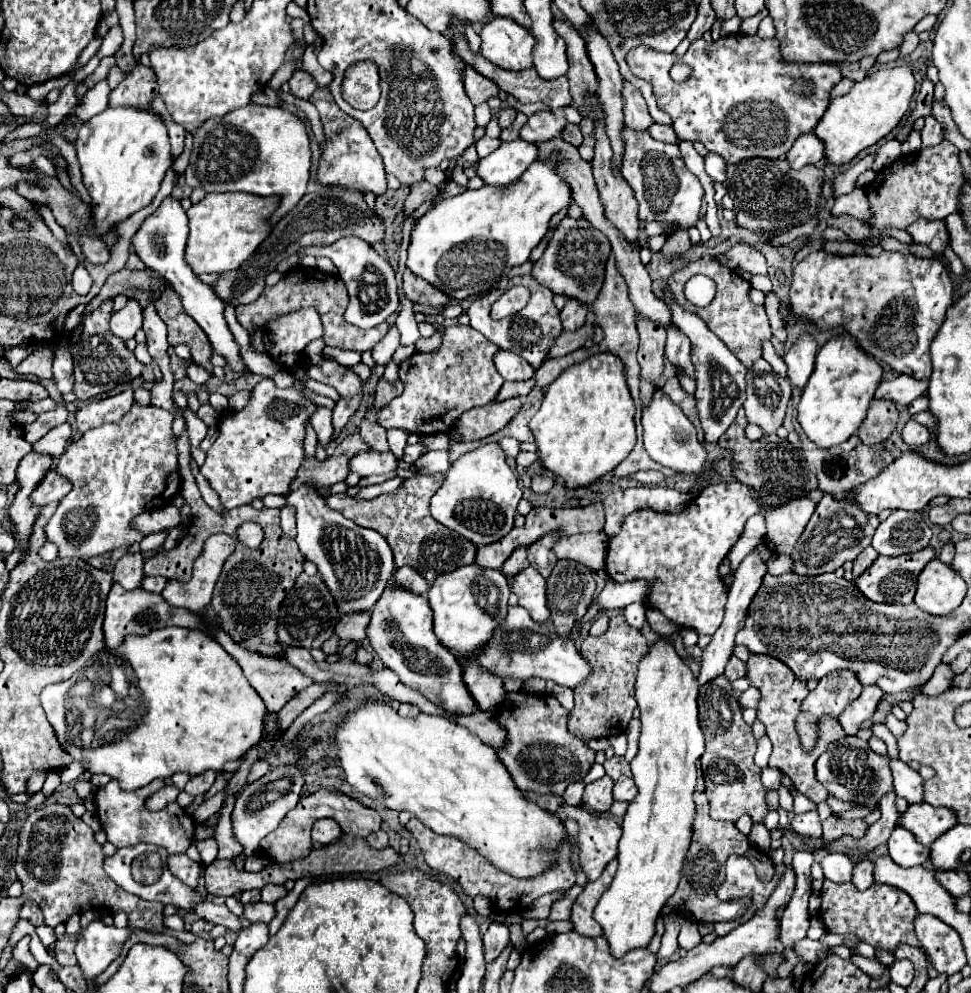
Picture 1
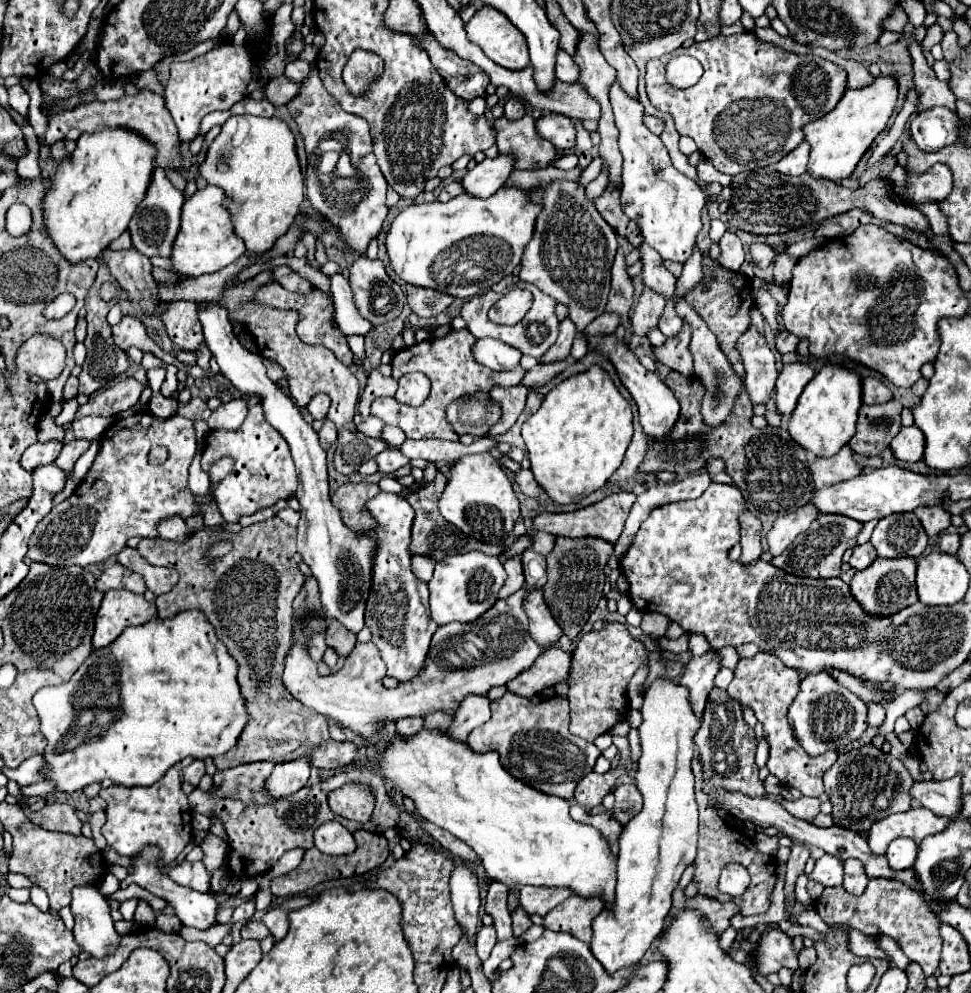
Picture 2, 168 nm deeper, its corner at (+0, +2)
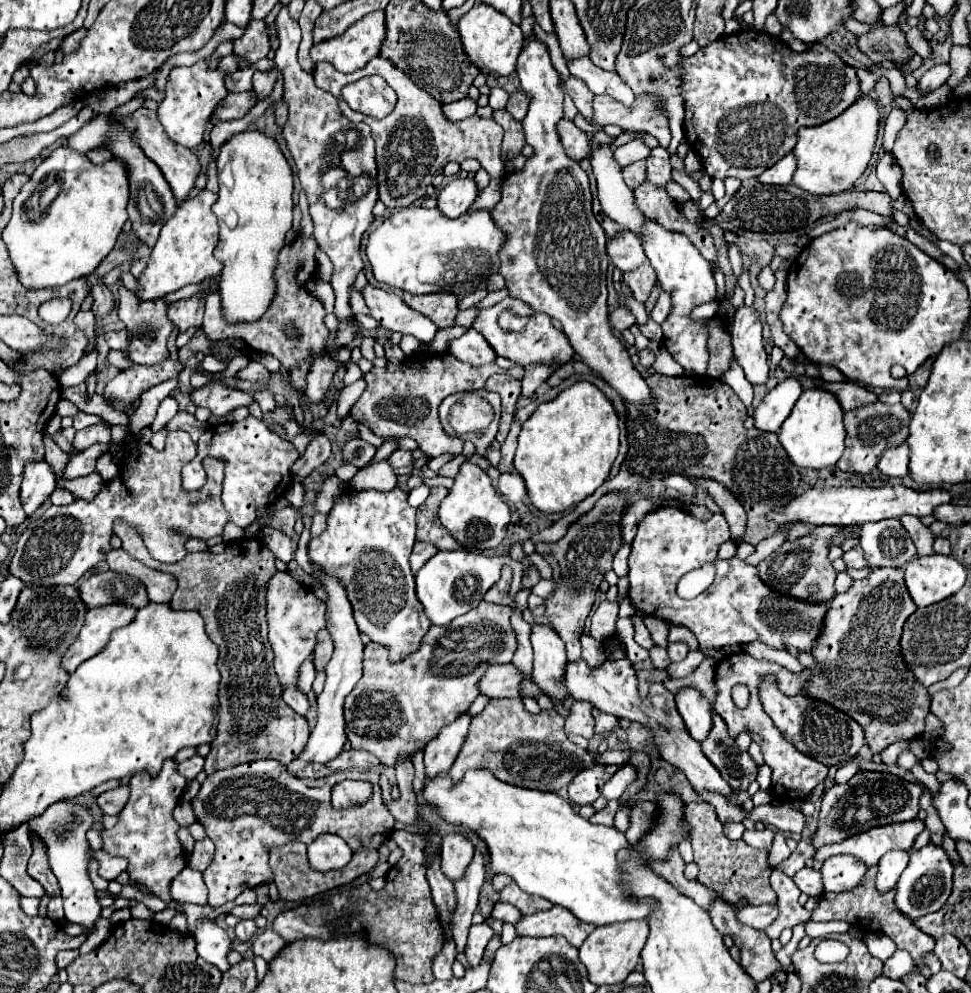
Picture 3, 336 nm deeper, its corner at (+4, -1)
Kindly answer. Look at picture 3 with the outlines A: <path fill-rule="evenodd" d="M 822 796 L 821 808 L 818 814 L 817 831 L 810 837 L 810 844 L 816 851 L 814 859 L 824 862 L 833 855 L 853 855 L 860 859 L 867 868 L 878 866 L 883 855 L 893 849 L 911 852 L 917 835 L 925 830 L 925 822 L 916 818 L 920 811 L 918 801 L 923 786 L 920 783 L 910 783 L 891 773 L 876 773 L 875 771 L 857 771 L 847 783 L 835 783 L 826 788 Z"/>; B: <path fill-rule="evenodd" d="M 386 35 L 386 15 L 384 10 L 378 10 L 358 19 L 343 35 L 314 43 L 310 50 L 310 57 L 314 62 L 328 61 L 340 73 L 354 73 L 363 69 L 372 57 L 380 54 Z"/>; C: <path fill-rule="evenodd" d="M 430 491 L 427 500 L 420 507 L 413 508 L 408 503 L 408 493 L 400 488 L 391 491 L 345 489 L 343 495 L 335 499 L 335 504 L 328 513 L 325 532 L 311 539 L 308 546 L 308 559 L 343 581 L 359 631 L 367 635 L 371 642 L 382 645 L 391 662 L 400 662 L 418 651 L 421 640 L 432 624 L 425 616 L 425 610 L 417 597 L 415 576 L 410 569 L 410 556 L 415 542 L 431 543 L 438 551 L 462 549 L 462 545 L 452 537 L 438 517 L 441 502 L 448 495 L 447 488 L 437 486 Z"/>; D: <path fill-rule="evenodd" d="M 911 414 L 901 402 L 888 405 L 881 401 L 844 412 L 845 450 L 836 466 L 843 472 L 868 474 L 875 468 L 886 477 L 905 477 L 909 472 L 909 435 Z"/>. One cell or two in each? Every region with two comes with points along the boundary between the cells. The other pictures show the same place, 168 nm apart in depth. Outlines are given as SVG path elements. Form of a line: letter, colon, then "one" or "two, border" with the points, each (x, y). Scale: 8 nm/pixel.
A: two, border (915, 818), (880, 824), (839, 842), (825, 844), (816, 851)
B: one
C: two, border (416, 508), (415, 524), (416, 540)
D: two, border (905, 440), (895, 446), (891, 446), (880, 457), (875, 465), (876, 467)

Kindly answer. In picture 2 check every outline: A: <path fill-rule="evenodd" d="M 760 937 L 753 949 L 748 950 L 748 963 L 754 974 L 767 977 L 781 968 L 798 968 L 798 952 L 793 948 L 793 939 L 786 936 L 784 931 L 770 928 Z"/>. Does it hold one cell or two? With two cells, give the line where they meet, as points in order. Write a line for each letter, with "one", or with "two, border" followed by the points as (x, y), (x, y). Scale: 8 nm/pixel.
A: one

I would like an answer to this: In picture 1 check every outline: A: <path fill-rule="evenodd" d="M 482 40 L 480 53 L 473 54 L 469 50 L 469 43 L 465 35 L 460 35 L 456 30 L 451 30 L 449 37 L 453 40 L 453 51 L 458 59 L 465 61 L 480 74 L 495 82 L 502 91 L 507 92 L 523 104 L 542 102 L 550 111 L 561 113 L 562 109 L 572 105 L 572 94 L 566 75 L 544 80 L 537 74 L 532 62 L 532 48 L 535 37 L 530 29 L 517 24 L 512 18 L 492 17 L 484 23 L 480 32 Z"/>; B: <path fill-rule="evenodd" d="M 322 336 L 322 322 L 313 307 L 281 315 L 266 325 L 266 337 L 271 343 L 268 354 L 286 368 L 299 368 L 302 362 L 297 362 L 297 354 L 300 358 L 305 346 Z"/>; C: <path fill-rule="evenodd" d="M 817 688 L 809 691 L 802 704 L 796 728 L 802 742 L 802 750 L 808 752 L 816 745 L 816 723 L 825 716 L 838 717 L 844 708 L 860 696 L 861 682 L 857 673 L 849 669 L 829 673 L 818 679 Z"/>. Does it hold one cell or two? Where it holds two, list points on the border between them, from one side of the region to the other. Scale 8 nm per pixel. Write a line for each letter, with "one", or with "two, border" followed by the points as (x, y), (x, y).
A: two, border (480, 52), (485, 58), (504, 69), (517, 70), (533, 67)
B: one
C: one

